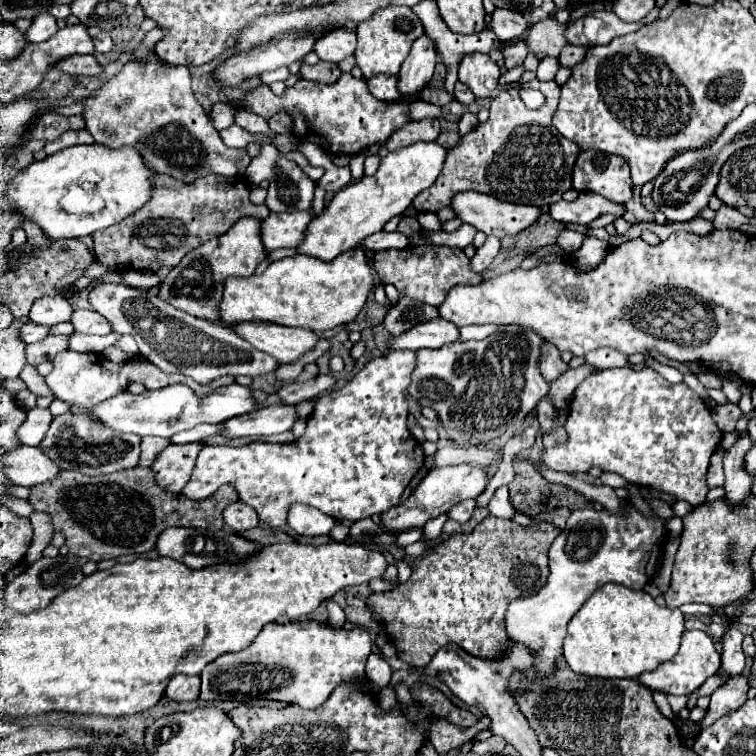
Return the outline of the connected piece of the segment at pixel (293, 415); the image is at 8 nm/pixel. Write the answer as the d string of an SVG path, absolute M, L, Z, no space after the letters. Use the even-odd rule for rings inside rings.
M268 406L250 414L242 414L224 422L226 438L258 438L292 430L302 420L296 406Z

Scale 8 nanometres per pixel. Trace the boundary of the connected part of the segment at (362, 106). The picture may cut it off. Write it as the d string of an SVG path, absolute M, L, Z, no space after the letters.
M342 74L334 84L318 84L300 78L292 88L288 88L282 96L276 96L268 84L260 84L254 90L242 94L242 110L262 116L270 120L278 112L286 112L292 118L292 134L302 142L312 142L324 148L328 154L348 154L354 156L366 146L376 142L386 142L390 134L410 122L410 102L380 102L374 98L360 78L352 74Z

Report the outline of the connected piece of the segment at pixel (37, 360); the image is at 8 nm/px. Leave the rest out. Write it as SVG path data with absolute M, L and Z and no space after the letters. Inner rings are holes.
M48 336L32 346L26 346L26 362L30 366L38 366L42 362L52 360L58 352L68 348L68 336Z

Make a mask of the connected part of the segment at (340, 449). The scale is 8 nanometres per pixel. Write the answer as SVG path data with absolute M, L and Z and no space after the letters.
M392 350L366 364L344 388L318 398L318 408L306 420L306 432L300 440L290 444L250 442L240 448L230 446L204 446L196 460L194 474L182 494L192 500L202 500L214 494L222 484L234 484L240 502L252 506L260 520L276 530L284 528L286 512L294 502L318 508L336 520L362 520L374 514L384 514L388 508L398 506L406 486L414 474L424 466L422 444L408 432L408 404L406 388L410 374L416 366L416 354L410 350Z

